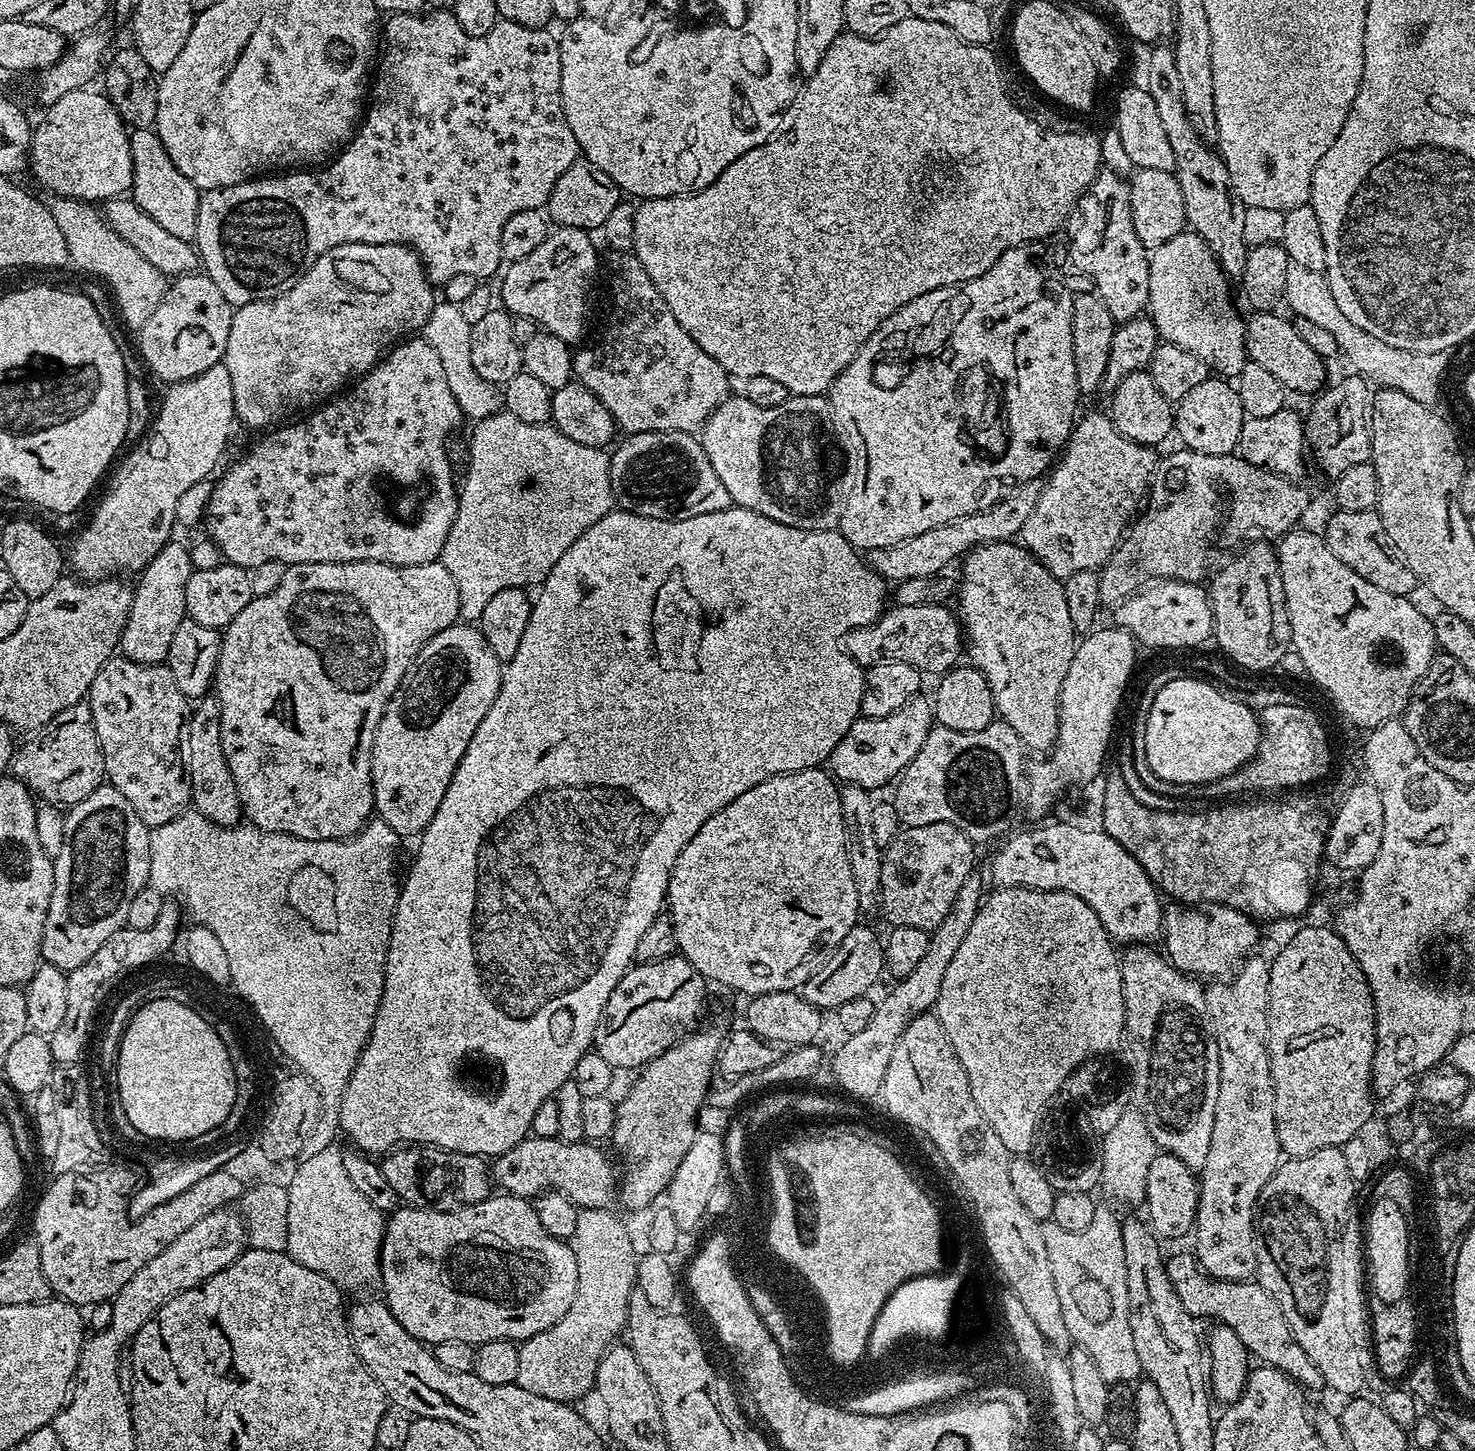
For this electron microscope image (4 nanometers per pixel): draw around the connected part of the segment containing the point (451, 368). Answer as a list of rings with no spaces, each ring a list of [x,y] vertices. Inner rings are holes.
[[[456,302],[437,303],[432,314],[422,329],[423,339],[430,346],[434,346],[434,354],[438,354],[442,362],[442,370],[446,373],[446,383],[450,385],[450,394],[454,394],[454,402],[458,402],[461,417],[470,418],[469,421],[489,420],[497,415],[502,408],[502,396],[498,388],[488,384],[478,376],[474,370],[471,357],[471,340],[474,326],[466,322],[464,309]]]

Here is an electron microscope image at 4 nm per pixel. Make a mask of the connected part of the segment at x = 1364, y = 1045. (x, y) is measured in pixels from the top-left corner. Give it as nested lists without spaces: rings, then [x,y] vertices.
[[[1331,927],[1308,928],[1270,964],[1268,1053],[1274,1082],[1276,1129],[1281,1153],[1299,1162],[1329,1150],[1344,1150],[1374,1112],[1372,1059],[1376,1054],[1376,1003],[1354,954]]]

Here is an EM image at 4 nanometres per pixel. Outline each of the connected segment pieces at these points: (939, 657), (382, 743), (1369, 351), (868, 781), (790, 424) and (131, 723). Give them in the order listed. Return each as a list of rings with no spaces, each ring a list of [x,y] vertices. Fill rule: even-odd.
[[[908,604],[905,608],[889,607],[881,615],[880,619],[869,628],[856,628],[849,632],[846,637],[846,651],[852,661],[867,670],[879,664],[905,664],[914,666],[921,674],[928,672],[935,678],[943,677],[945,674],[957,667],[962,660],[962,629],[955,611],[943,608],[940,604]]]
[[[453,626],[439,637],[438,644],[441,644],[441,648],[411,673],[402,692],[404,701],[401,704],[393,703],[384,713],[374,738],[372,751],[372,789],[376,803],[374,812],[379,820],[386,822],[386,826],[390,826],[390,830],[394,830],[401,838],[408,836],[416,838],[427,831],[432,819],[438,814],[438,808],[442,806],[444,795],[470,742],[476,737],[482,718],[490,714],[490,706],[494,706],[502,683],[502,662],[496,657],[494,650],[490,650],[479,627]]]
[[[1300,270],[1291,277],[1288,286],[1288,308],[1293,312],[1293,317],[1314,322],[1314,326],[1322,326],[1327,330],[1334,342],[1338,342],[1341,353],[1345,357],[1348,355],[1349,362],[1365,376],[1361,376],[1365,381],[1373,385],[1381,384],[1379,387],[1384,390],[1406,394],[1414,398],[1414,402],[1429,406],[1439,405],[1440,387],[1443,386],[1444,375],[1448,372],[1448,364],[1444,361],[1447,359],[1440,354],[1431,356],[1425,352],[1398,350],[1398,346],[1390,346],[1374,338],[1374,334],[1366,334],[1362,326],[1354,326],[1354,322],[1350,322],[1346,314],[1342,314],[1331,286],[1321,273]]]
[[[924,698],[911,700],[907,707],[881,720],[857,718],[842,738],[842,742],[828,757],[827,767],[832,767],[831,775],[841,785],[876,794],[879,788],[899,781],[904,771],[914,762],[914,758],[918,758],[918,750],[922,750],[933,727],[934,708],[929,701],[927,704]]]
[[[729,395],[702,430],[702,443],[714,474],[726,486],[733,505],[762,514],[787,528],[819,532],[824,524],[824,464],[820,461],[820,420],[808,412],[754,406],[747,395]]]
[[[127,658],[117,659],[98,674],[88,691],[86,708],[92,711],[90,719],[104,755],[104,775],[107,783],[116,787],[120,795],[117,797],[142,818],[149,830],[173,824],[178,817],[185,815],[192,803],[192,780],[186,767],[184,734],[194,708],[182,690],[178,690],[171,670],[167,666],[157,668],[135,664]]]

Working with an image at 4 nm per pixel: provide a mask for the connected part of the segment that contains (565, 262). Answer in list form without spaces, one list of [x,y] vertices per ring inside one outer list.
[[[560,225],[551,227],[548,231],[549,240],[542,242],[528,260],[513,265],[508,270],[510,272],[502,284],[503,309],[513,317],[518,316],[540,324],[543,331],[561,338],[569,346],[577,345],[575,343],[583,336],[588,324],[590,300],[600,268],[598,252],[588,236],[589,233],[581,228]]]

